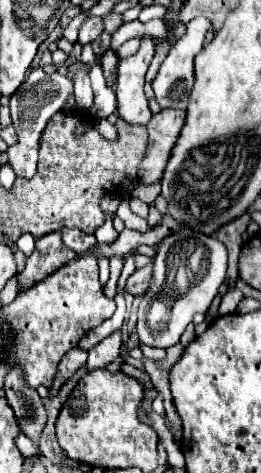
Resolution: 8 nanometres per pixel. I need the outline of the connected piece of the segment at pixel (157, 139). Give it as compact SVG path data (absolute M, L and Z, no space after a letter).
M162 110L148 122L148 152L140 162L138 180L142 184L154 184L162 178L170 158L170 150L184 126L184 110Z

